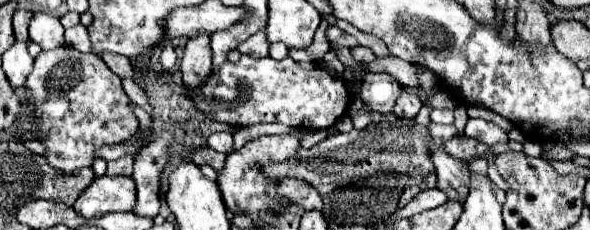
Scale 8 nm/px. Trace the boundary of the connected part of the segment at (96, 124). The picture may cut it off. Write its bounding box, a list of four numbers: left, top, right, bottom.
[27,46,139,172]

